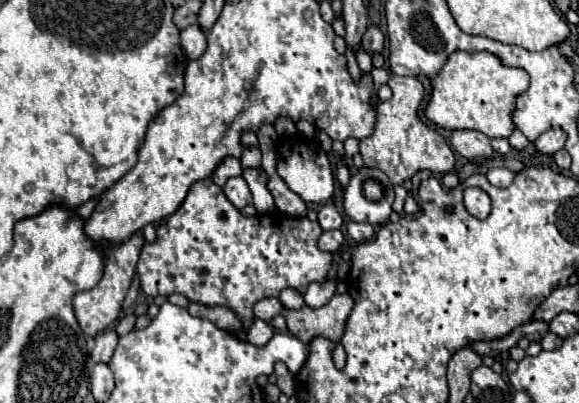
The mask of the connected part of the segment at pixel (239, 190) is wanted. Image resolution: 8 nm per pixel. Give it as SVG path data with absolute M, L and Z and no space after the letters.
M242 176L230 178L230 180L226 182L226 186L224 186L224 194L226 194L226 198L228 198L238 210L242 210L246 204L252 202L250 188L248 188L248 184L246 184L246 180L244 180Z

